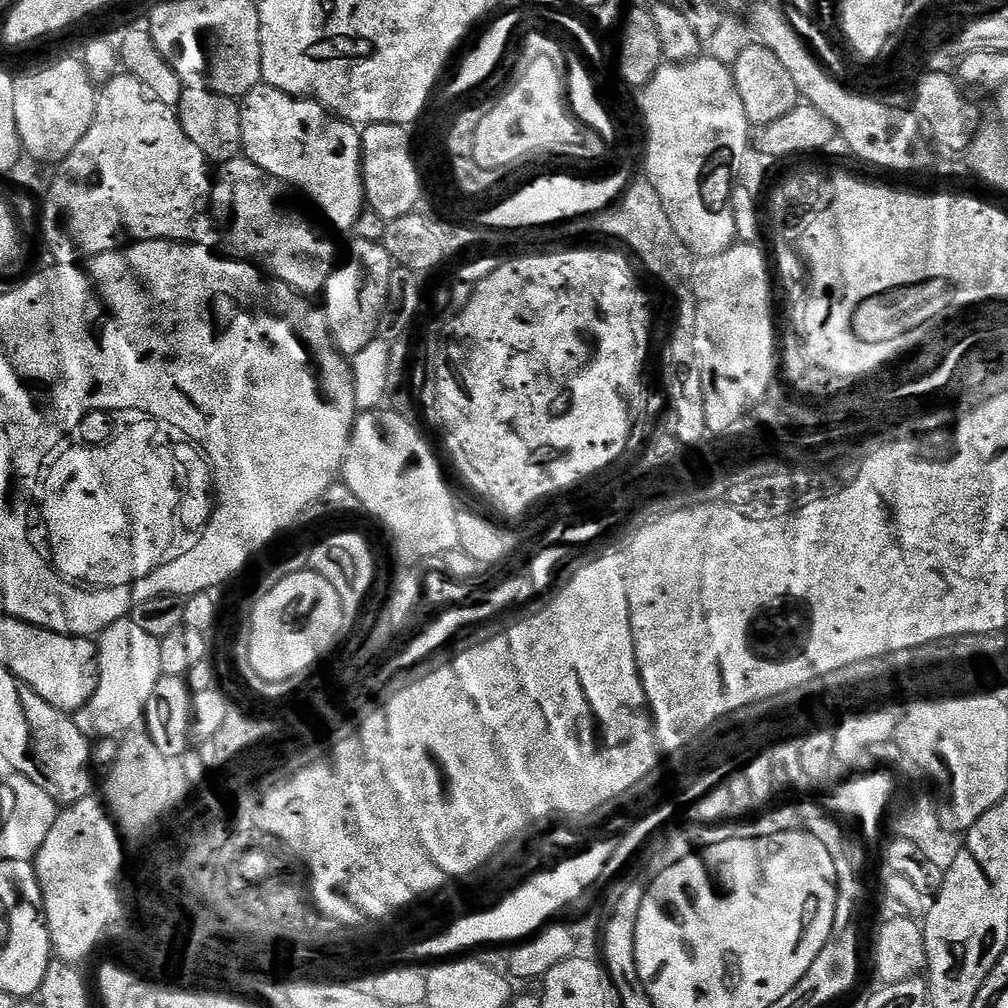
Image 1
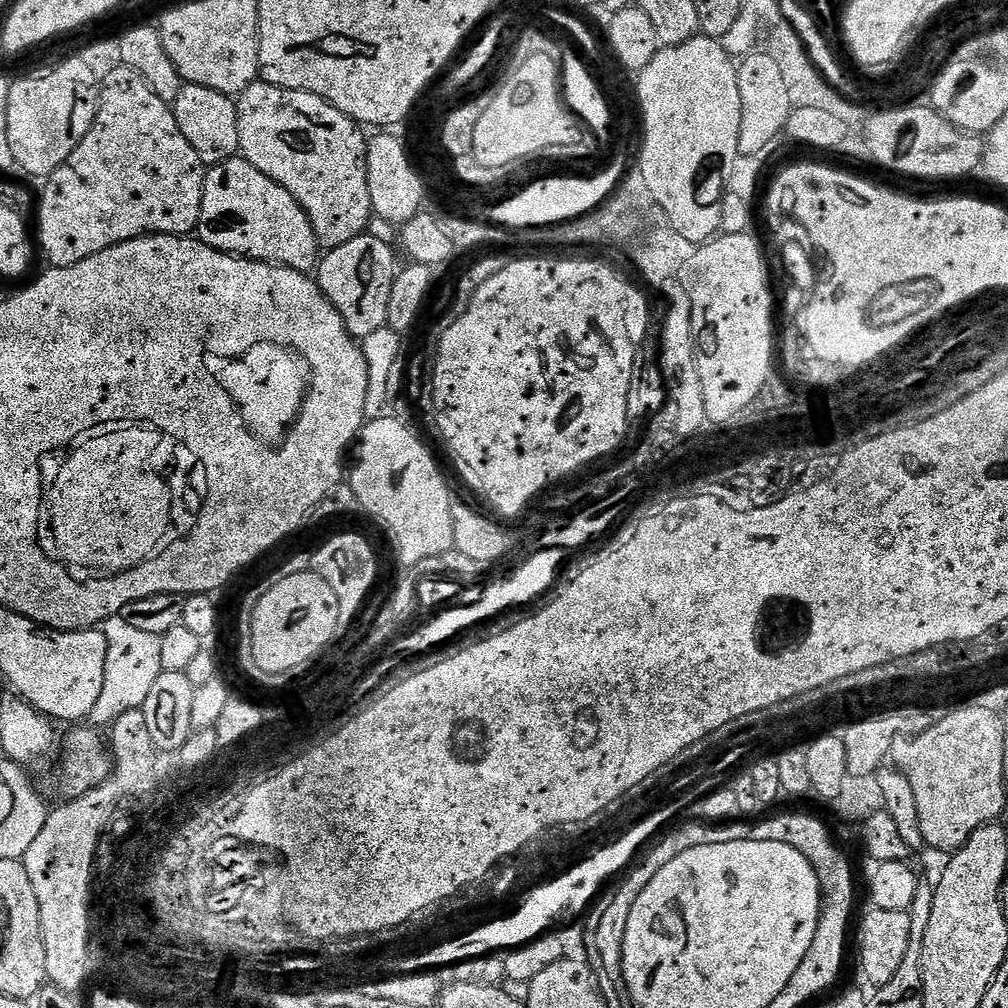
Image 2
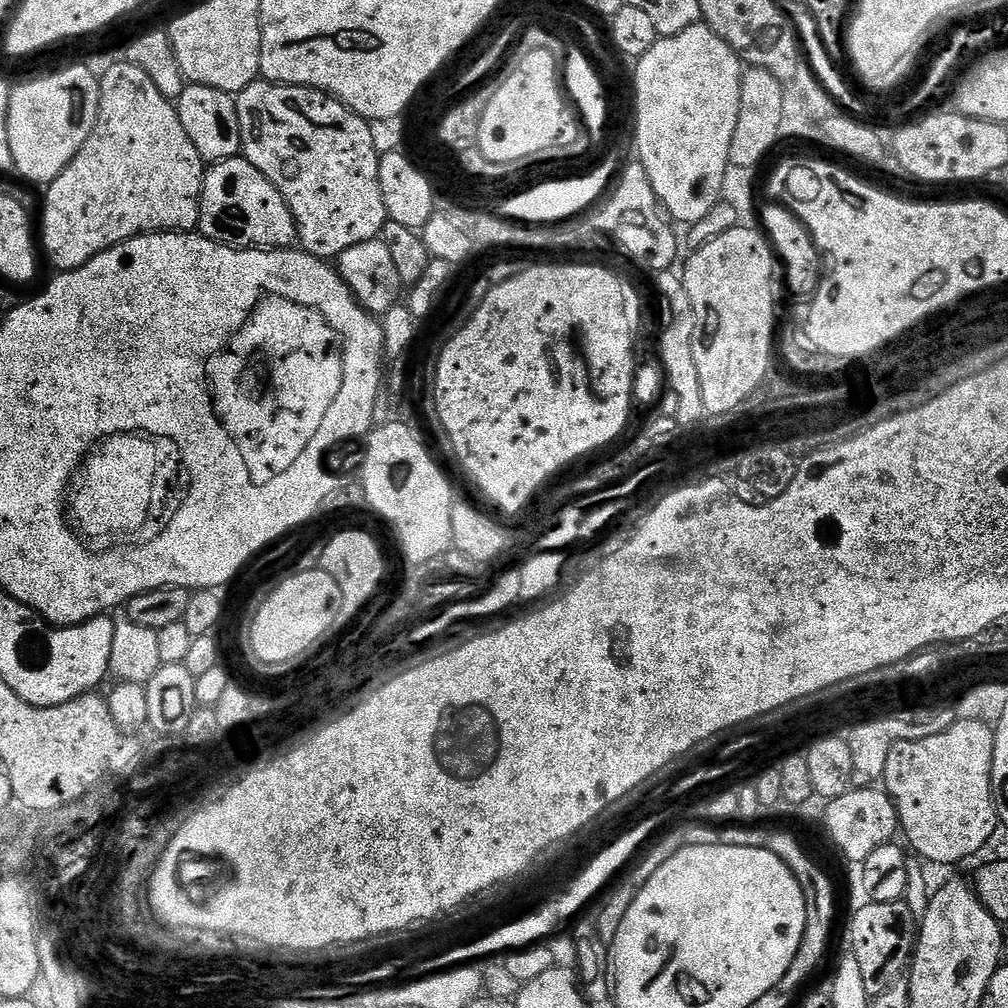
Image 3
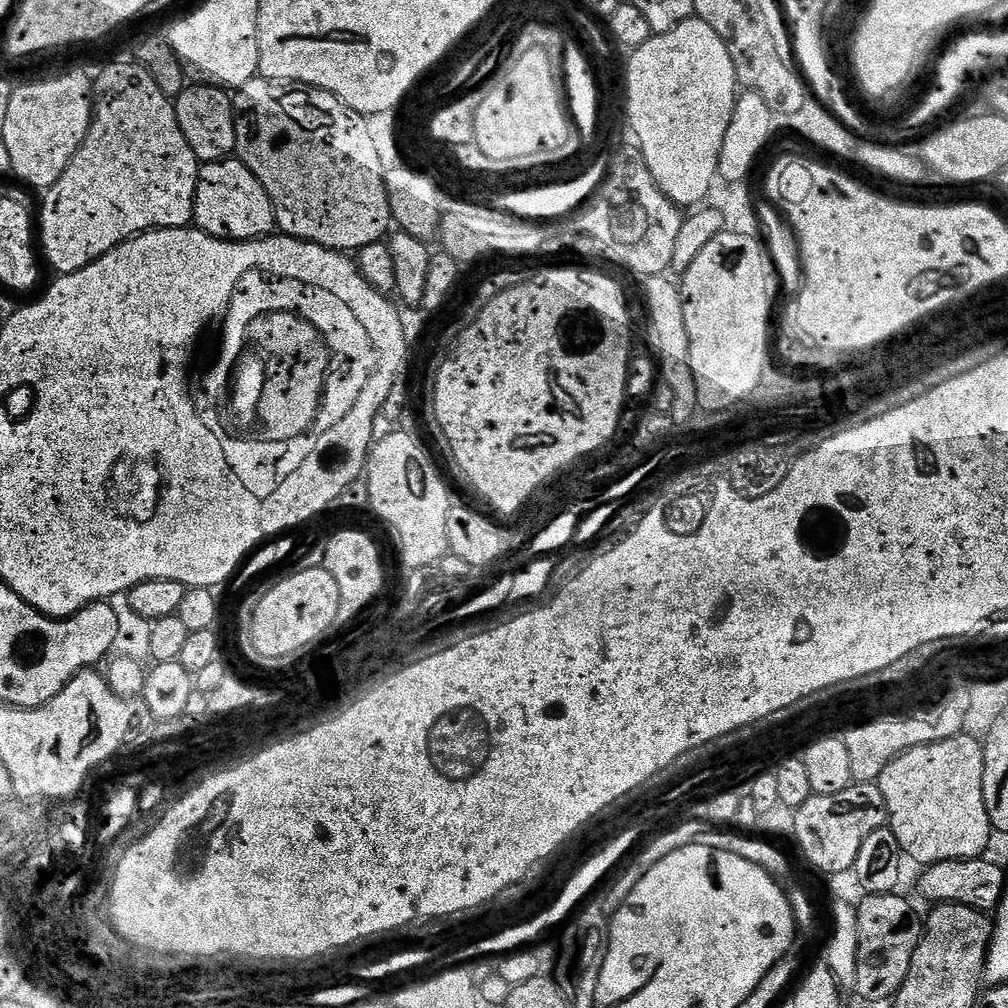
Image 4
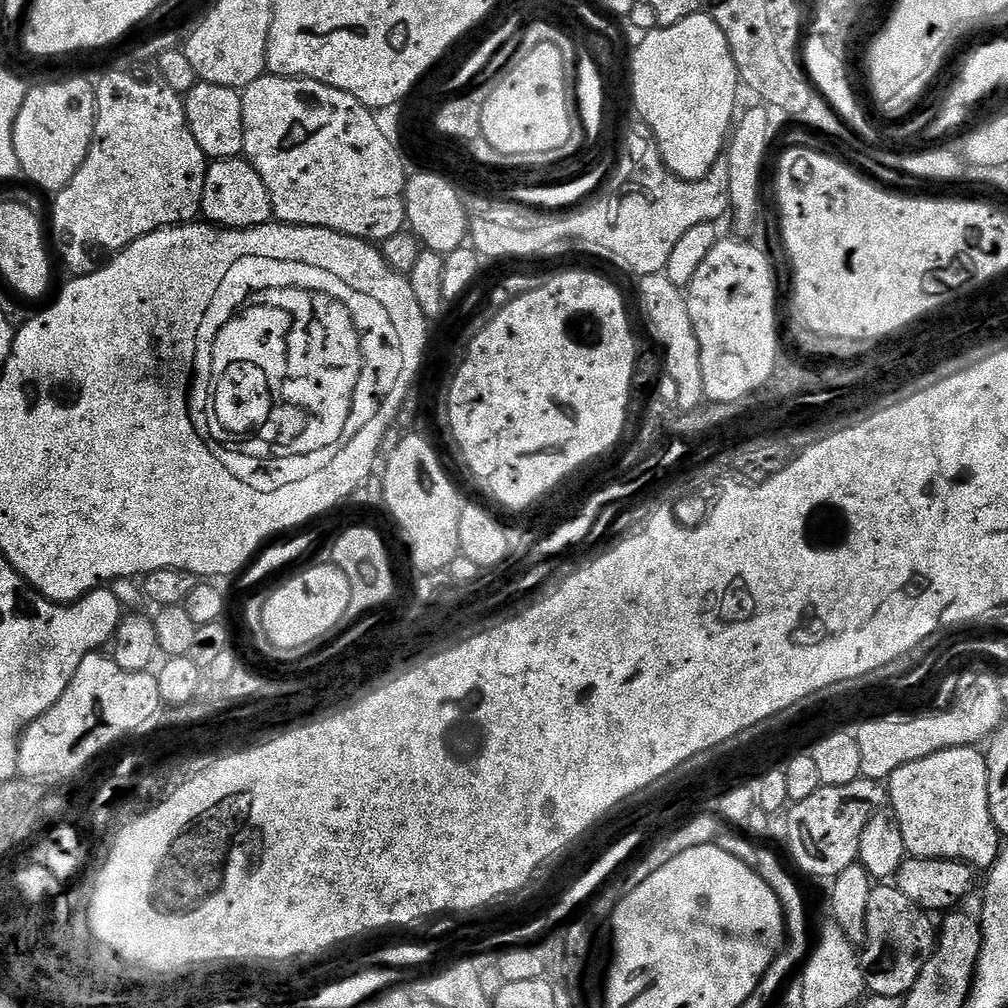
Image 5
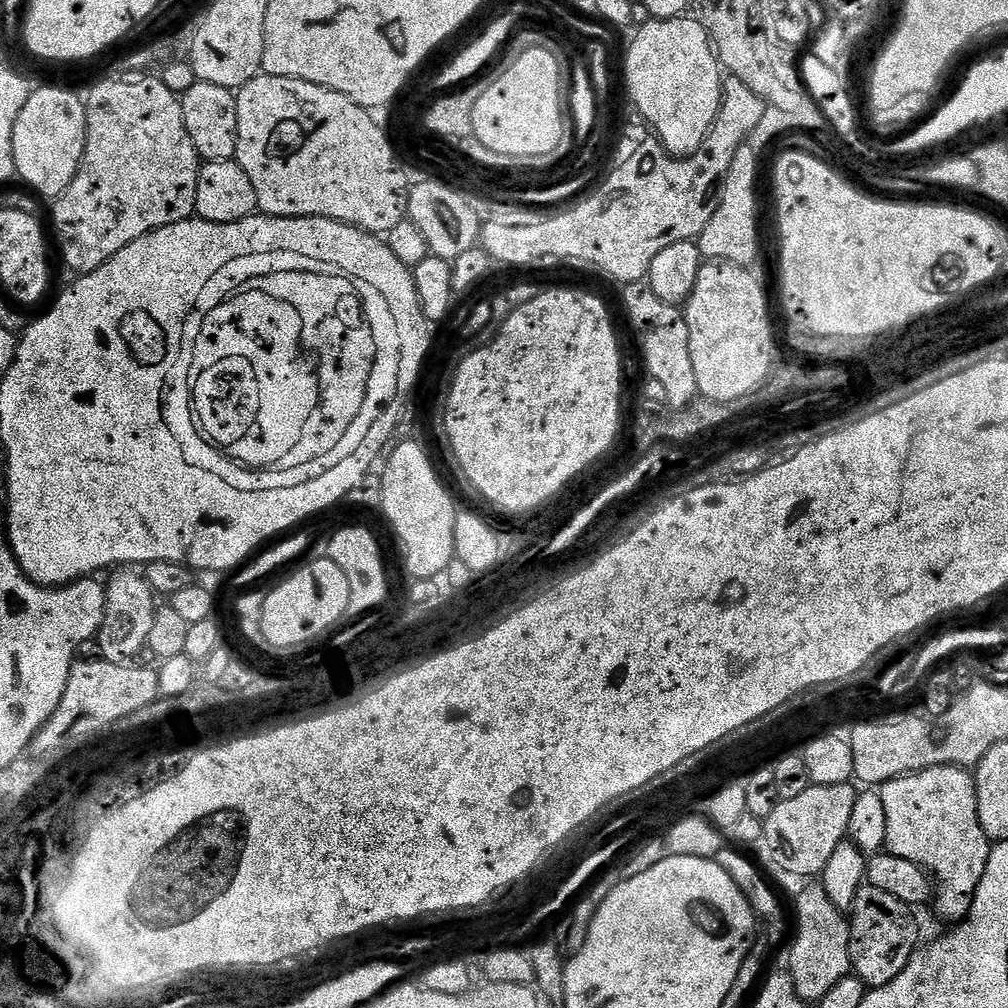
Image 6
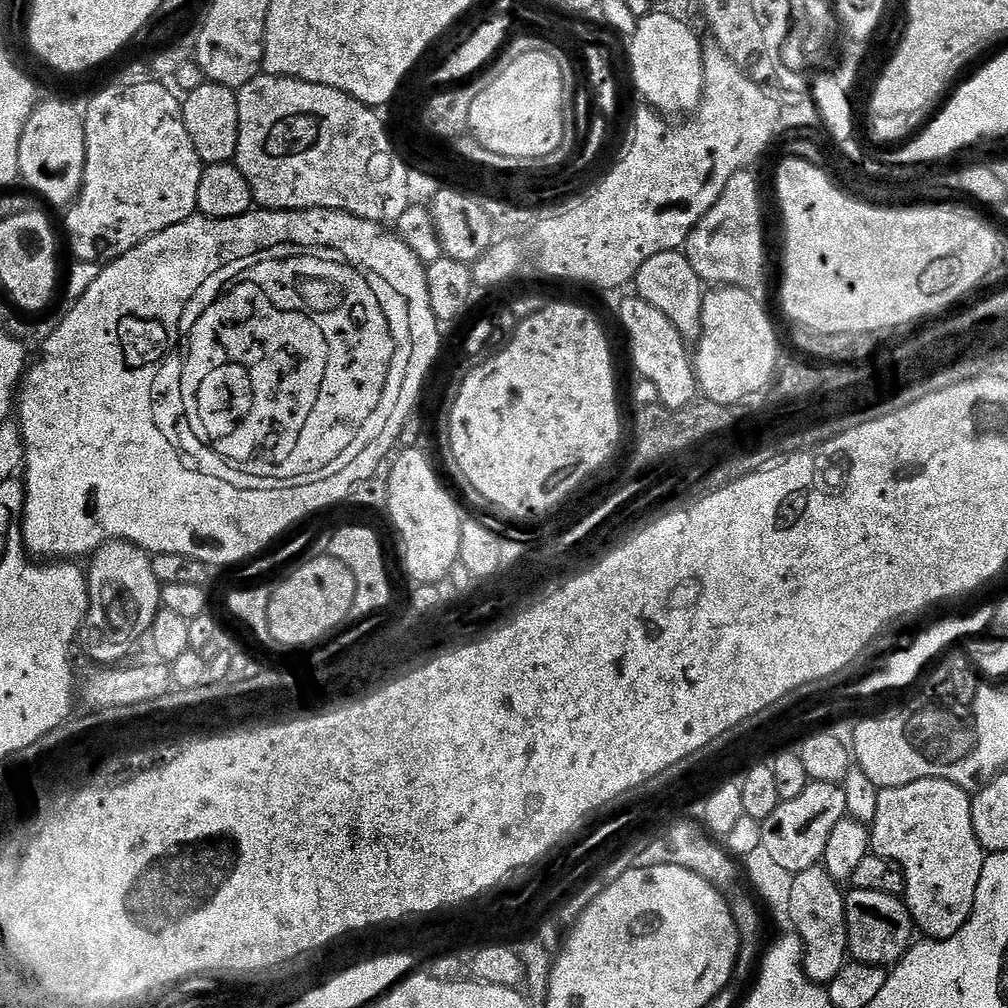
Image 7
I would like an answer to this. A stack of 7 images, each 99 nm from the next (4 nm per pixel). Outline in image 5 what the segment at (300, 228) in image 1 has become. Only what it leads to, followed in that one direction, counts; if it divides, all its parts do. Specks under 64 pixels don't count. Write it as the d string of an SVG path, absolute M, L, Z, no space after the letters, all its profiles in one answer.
M243 158L218 160L207 165L204 174L204 185L200 188L200 212L207 223L221 230L256 228L259 224L267 224L273 219L272 203L268 198L268 191L260 175L258 175L258 173L252 169L251 164Z

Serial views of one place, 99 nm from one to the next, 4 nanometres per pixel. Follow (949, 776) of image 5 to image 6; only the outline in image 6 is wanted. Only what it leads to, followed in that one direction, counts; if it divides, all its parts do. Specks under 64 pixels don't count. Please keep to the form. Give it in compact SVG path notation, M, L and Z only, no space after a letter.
M938 766L909 776L899 776L887 780L879 789L882 806L886 810L886 842L884 848L891 856L906 858L923 868L934 881L934 905L936 912L944 920L959 922L968 919L968 911L974 902L978 882L986 874L986 862L990 842L978 822L978 802L976 801L976 782L973 773L966 768Z

